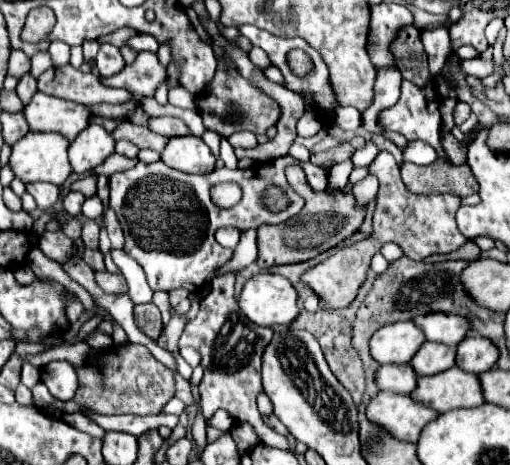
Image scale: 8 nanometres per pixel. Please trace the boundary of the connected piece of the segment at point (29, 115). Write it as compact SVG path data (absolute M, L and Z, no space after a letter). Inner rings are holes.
M37 92L33 100L25 106L25 118L35 132L59 132L67 136L69 142L89 124L91 112L87 106L69 102L63 98L47 96Z

